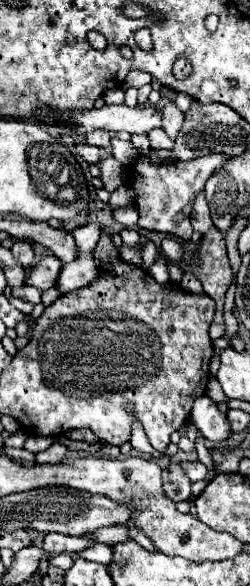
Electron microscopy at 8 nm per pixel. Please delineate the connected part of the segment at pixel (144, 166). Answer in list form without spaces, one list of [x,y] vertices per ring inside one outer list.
[[[137,156],[137,160],[129,166],[129,188],[135,190],[135,206],[139,210],[137,226],[145,230],[155,230],[163,234],[173,234],[181,240],[191,240],[193,227],[191,224],[191,210],[195,196],[203,190],[207,178],[227,162],[225,156],[205,156],[195,158],[189,162],[149,162],[145,156]]]

